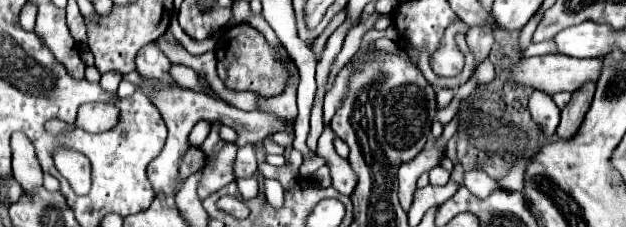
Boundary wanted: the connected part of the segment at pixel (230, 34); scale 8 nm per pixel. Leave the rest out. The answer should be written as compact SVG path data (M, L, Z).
M247 23L229 27L222 33L215 48L219 79L231 91L255 91L263 97L275 97L283 93L289 79L287 67L275 57L273 49L267 45L265 37Z

